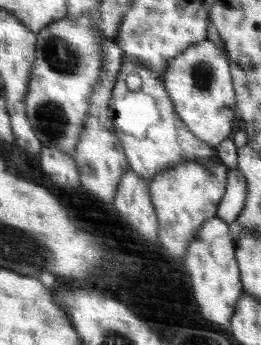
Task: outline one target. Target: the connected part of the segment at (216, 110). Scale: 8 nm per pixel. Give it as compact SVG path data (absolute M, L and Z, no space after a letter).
M214 35L172 59L170 67L161 77L179 119L196 137L213 147L230 135L230 121L234 119L234 107L237 107L238 100L232 89L228 59L224 55L226 51Z

